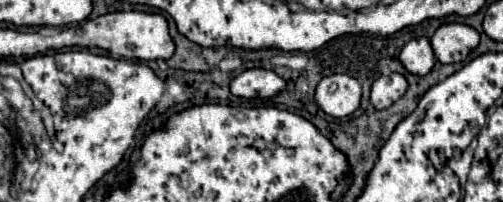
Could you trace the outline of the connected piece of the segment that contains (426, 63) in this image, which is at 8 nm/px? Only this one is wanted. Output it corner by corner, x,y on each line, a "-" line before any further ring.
426,36
410,40
400,52
400,62
404,64
404,68
416,76
428,74
434,66
434,60
434,50

